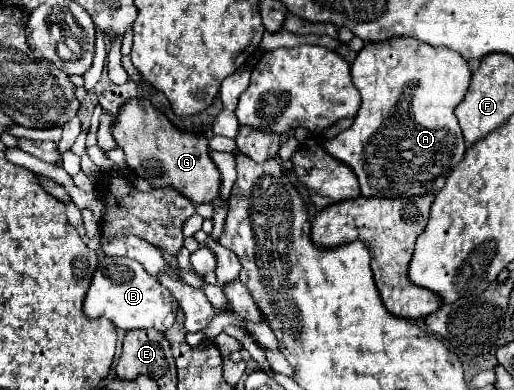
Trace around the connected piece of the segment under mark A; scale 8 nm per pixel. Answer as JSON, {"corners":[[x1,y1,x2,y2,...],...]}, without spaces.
{"corners":[[395,37,385,43,367,43,351,67,353,83,361,93,361,109,353,125,341,131,335,139,323,139,323,149,351,167,361,185,363,197,423,197,437,193,453,167,457,167,467,151,461,127,455,117,455,107,463,101,469,81,471,65,459,53,449,49,435,49,407,37]]}

